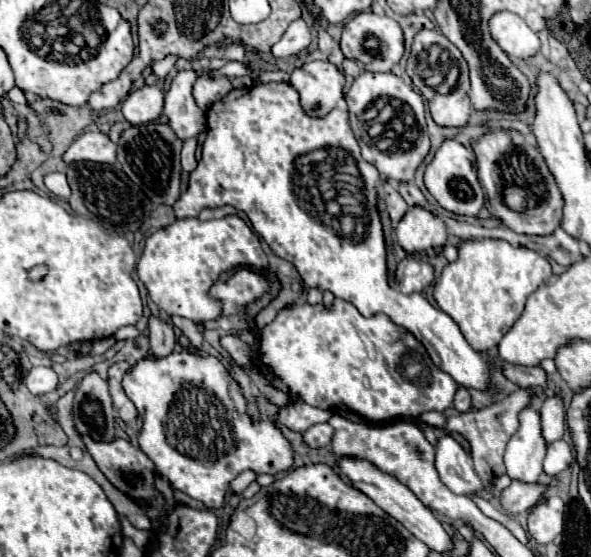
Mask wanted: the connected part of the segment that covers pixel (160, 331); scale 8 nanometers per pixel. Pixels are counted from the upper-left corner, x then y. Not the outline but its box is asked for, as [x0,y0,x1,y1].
[149,315,175,357]

